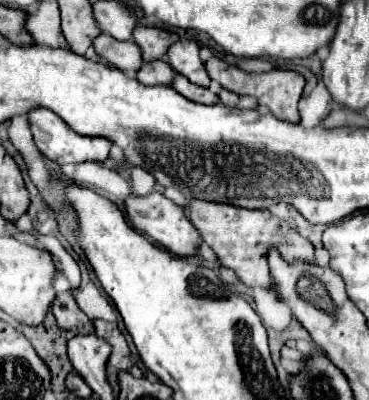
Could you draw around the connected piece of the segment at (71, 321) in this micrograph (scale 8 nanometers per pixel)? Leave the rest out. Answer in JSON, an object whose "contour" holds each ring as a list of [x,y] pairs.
{"contour":[[[70,291],[56,295],[56,299],[52,303],[52,313],[54,313],[58,325],[66,331],[72,331],[76,335],[94,333],[92,319],[78,307],[78,303]]]}

